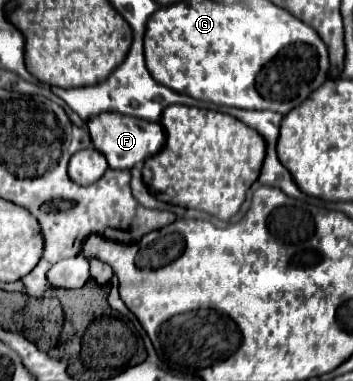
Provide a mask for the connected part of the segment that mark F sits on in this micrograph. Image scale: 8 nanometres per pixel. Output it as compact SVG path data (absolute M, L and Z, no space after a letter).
M99 115L97 119L89 119L87 125L89 125L89 133L95 149L105 155L111 169L131 169L135 163L141 163L157 155L157 151L161 151L161 147L165 145L165 131L161 123L145 123L143 119L125 119L125 115Z

